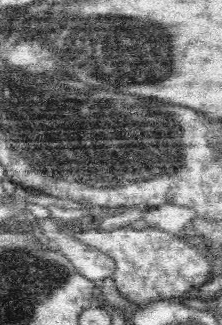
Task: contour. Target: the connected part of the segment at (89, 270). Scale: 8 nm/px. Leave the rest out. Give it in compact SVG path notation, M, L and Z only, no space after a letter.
M36 218L36 225L48 237L51 245L59 249L72 262L80 275L93 281L102 281L106 277L117 276L117 267L111 257L61 231L61 221L53 218Z

